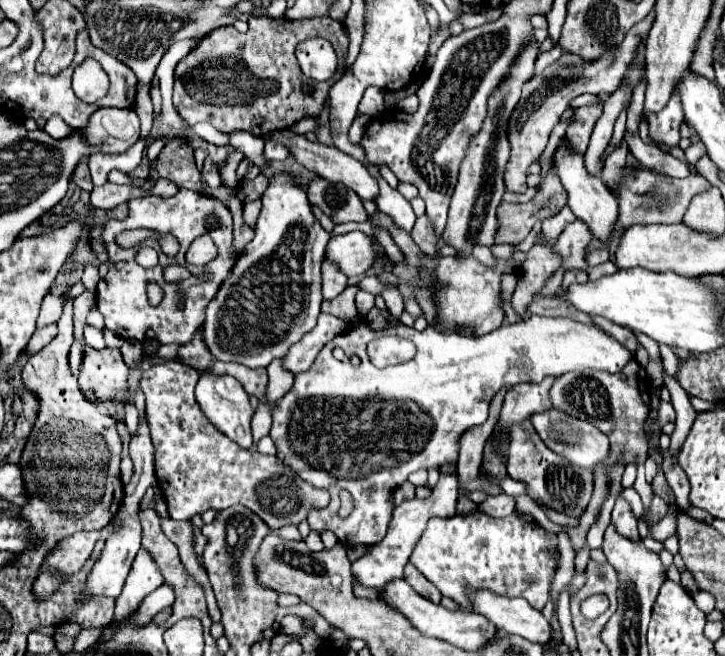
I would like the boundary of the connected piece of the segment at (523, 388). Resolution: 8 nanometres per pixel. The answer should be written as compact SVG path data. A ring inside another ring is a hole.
M544 377L540 383L518 383L514 385L504 399L500 421L504 425L510 425L514 421L530 419L532 413L542 413L544 409L552 407L550 401L550 387L554 383L554 377Z

